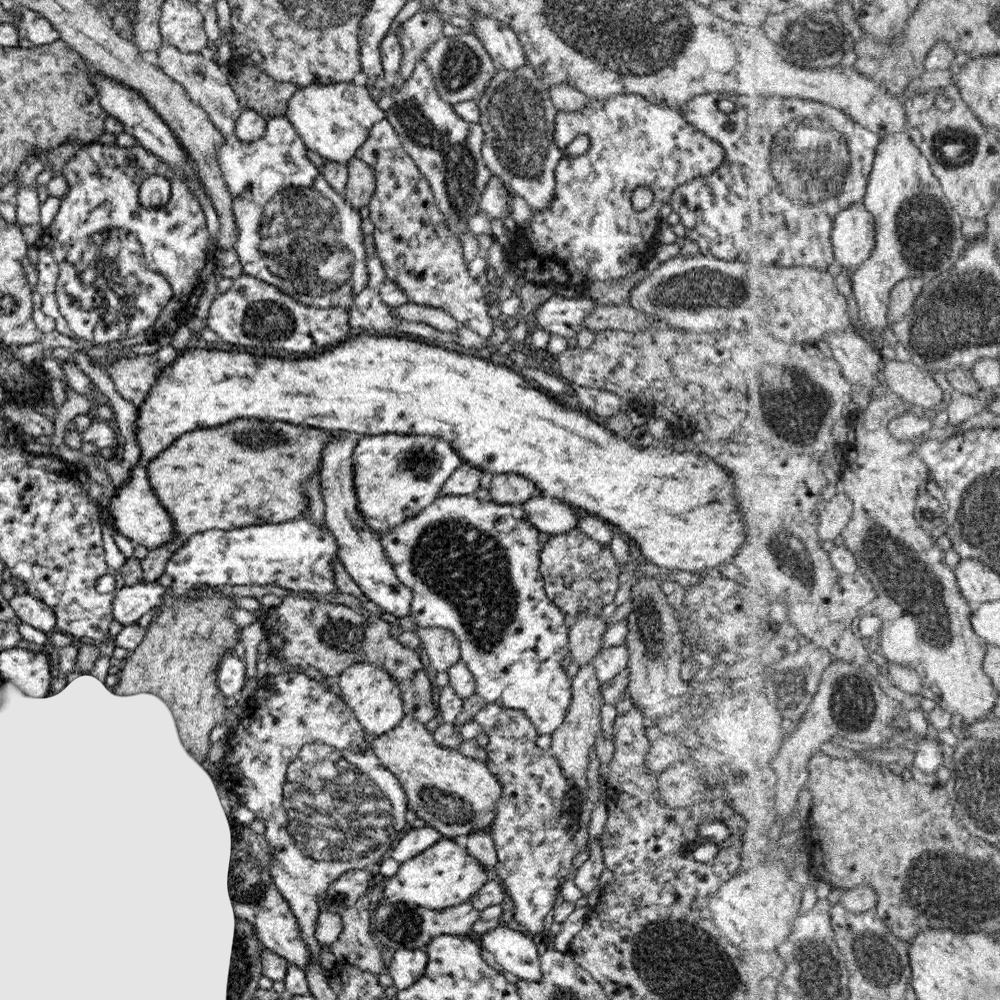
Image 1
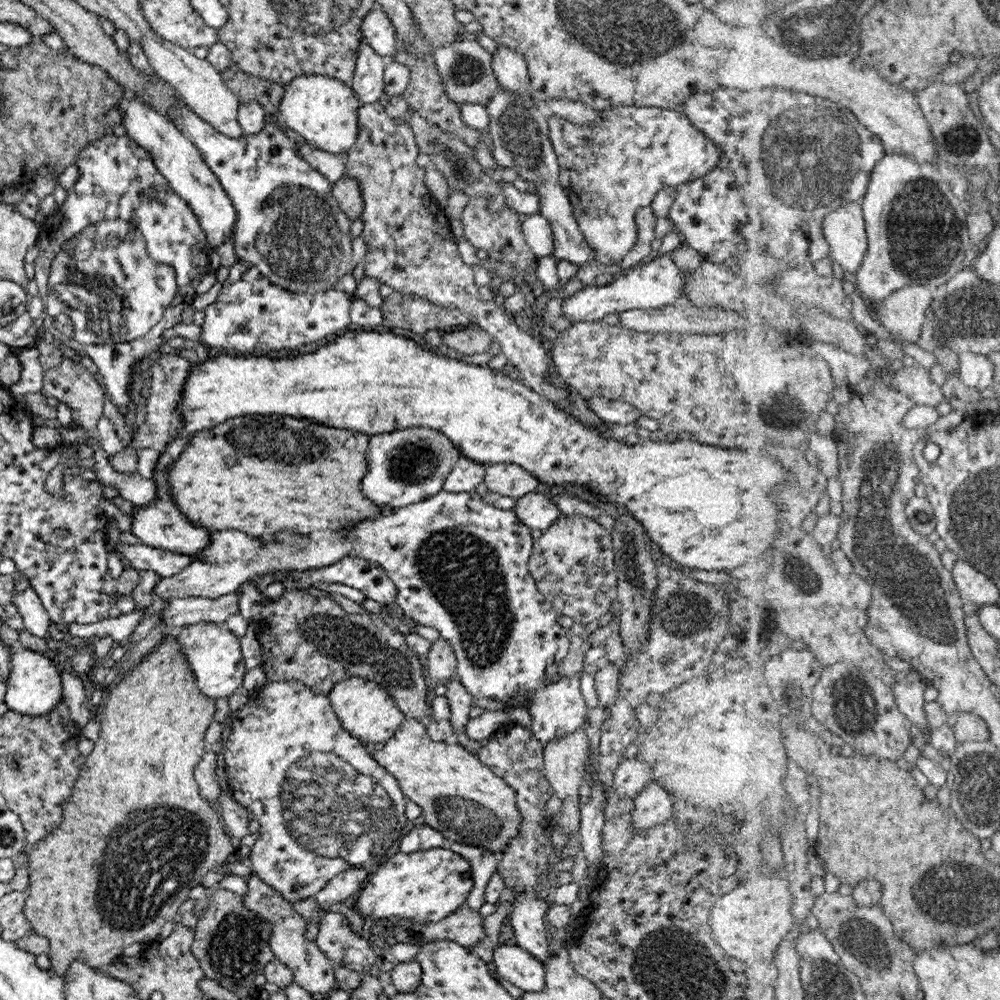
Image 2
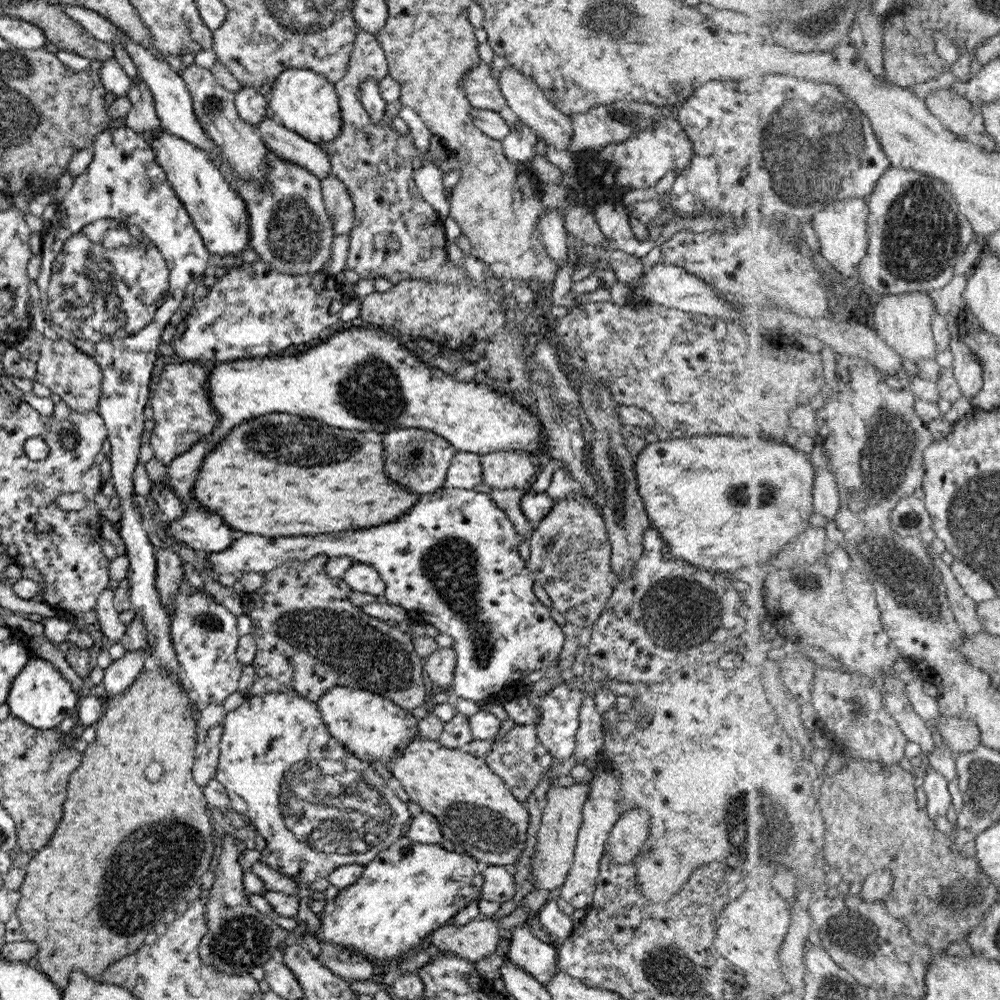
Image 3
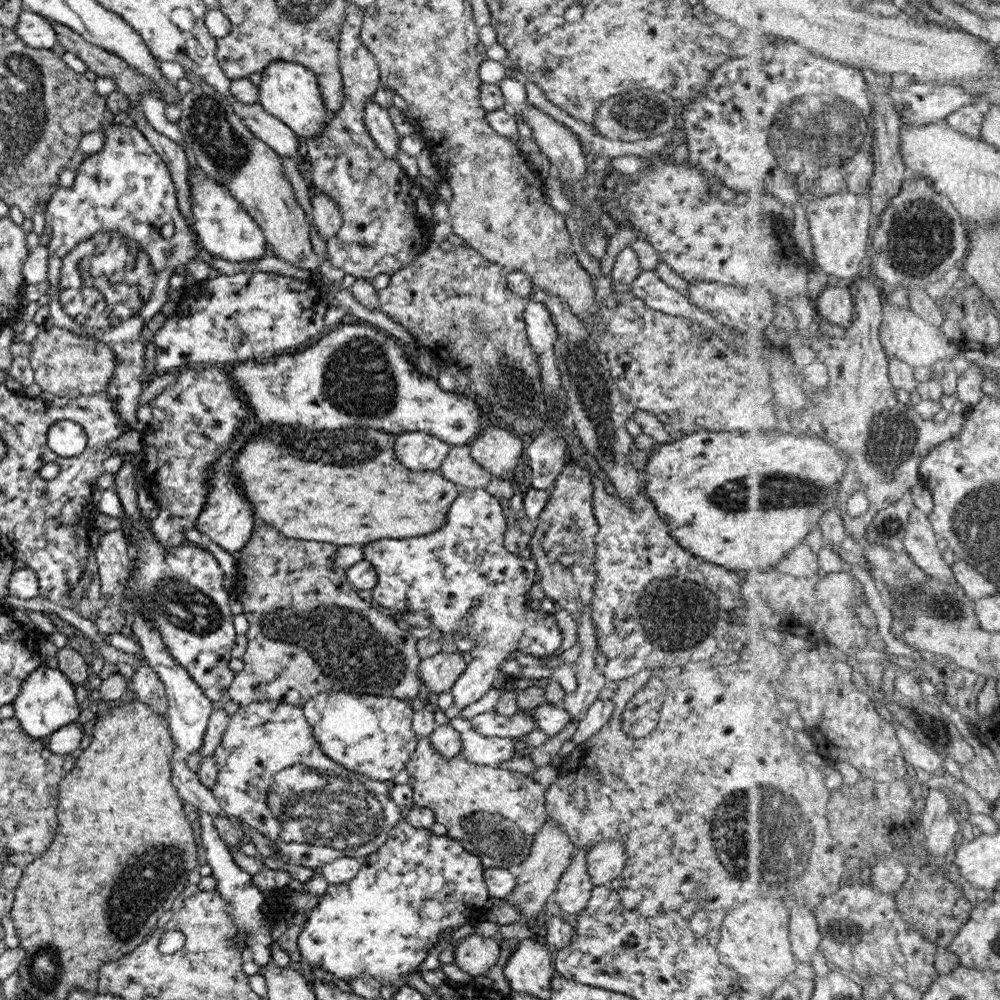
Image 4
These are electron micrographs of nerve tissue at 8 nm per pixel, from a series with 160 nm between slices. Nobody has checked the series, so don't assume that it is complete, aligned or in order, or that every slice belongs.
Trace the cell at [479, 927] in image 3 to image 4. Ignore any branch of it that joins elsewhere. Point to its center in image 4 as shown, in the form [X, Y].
[476, 953]

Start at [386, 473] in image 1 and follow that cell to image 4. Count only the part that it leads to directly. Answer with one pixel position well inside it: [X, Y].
[420, 452]

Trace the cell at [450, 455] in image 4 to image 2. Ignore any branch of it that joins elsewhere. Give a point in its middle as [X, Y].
[466, 475]

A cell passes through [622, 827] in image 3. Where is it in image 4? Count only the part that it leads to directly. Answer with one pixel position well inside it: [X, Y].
[604, 863]

